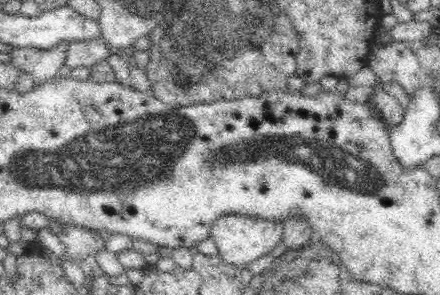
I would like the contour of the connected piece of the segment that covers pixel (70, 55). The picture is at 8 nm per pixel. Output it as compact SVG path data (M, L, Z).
M103 38L98 40L78 41L69 43L65 50L64 64L70 69L90 68L98 62L114 57L114 51L107 46Z

